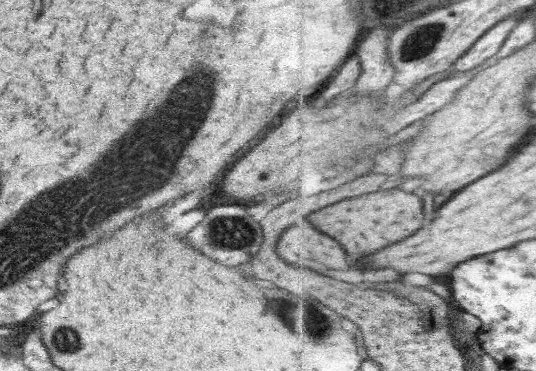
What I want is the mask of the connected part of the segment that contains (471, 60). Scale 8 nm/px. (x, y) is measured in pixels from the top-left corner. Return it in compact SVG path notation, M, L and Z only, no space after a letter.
M508 17L506 20L499 22L492 30L486 33L454 66L454 71L444 79L450 78L457 72L468 72L476 66L486 66L486 63L500 52L500 48L506 44L514 28L518 26L518 18Z

